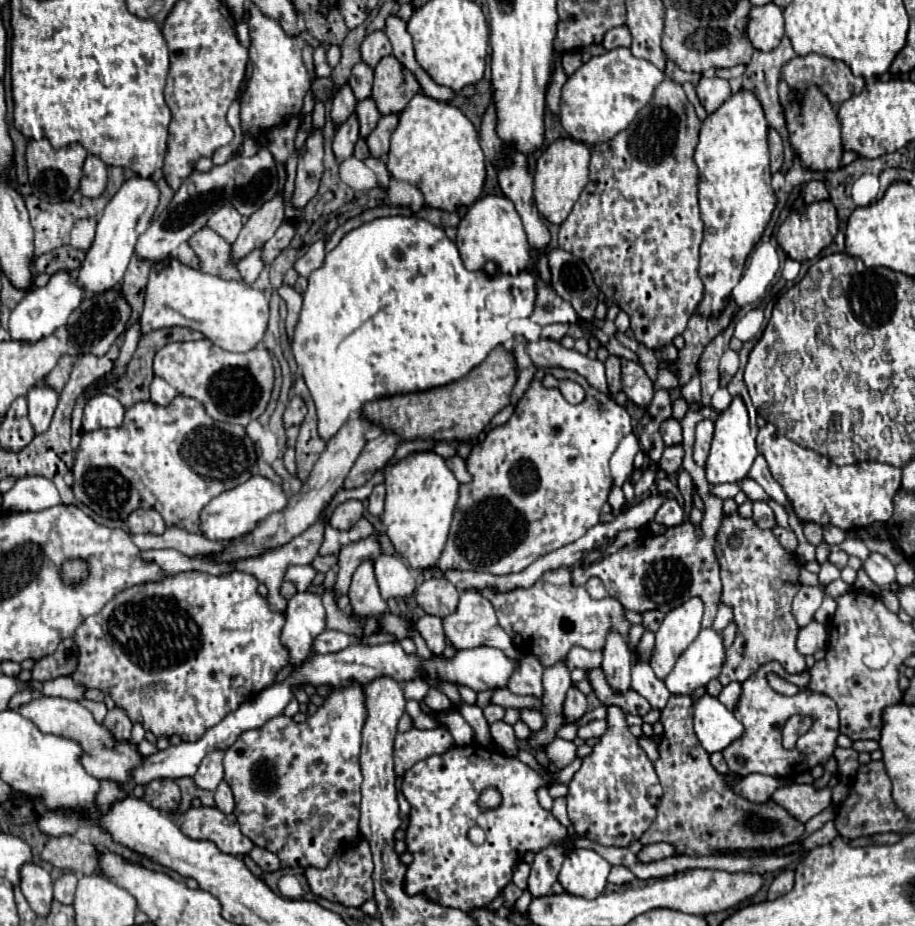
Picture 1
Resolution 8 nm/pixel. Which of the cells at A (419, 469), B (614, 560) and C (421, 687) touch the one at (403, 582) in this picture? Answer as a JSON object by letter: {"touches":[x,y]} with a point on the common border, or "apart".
{"A":{"touches":[407,564]},"B":"apart","C":"apart"}

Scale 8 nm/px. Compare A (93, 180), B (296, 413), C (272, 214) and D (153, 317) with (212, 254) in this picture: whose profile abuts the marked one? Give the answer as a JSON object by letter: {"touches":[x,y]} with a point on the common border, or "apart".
{"A":"apart","B":"apart","C":{"touches":[230,256]},"D":{"touches":[218,276]}}

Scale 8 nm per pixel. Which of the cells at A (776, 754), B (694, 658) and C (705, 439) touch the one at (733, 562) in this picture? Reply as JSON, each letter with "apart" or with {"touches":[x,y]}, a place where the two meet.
{"A":{"touches":[771,661]},"B":{"touches":[723,663]},"C":"apart"}

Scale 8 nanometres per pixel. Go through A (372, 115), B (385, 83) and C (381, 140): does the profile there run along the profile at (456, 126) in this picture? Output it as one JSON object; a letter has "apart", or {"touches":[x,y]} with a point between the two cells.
{"A":"apart","B":{"touches":[409,101]},"C":{"touches":[392,134]}}

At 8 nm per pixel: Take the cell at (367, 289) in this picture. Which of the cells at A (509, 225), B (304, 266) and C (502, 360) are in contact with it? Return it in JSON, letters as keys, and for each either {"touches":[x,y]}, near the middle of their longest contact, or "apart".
{"A":{"touches":[485,265]},"B":{"touches":[317,267]},"C":{"touches":[433,387]}}

